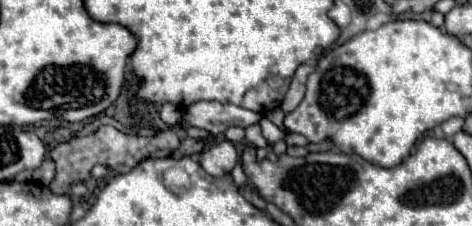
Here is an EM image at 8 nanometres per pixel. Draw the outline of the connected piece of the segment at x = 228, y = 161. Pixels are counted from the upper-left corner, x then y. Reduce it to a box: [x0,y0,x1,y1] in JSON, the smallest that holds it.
[199,141,237,177]

